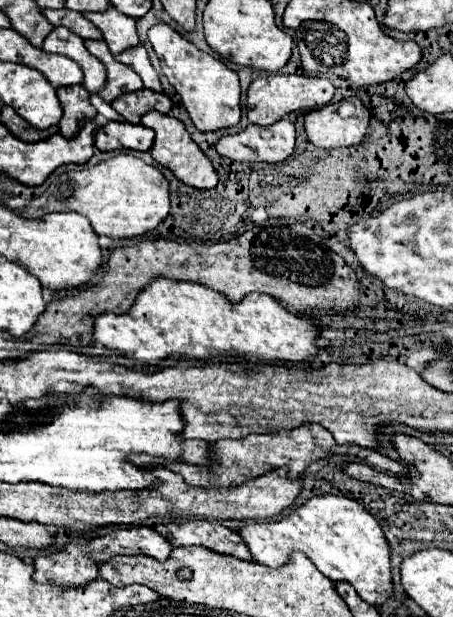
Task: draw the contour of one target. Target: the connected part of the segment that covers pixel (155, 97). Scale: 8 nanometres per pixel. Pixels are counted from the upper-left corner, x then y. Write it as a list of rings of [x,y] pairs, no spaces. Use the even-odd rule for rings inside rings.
[[[140,89],[140,91],[130,91],[120,95],[112,107],[128,121],[138,125],[140,117],[148,111],[158,111],[158,113],[168,113],[172,109],[172,101],[164,93]]]

